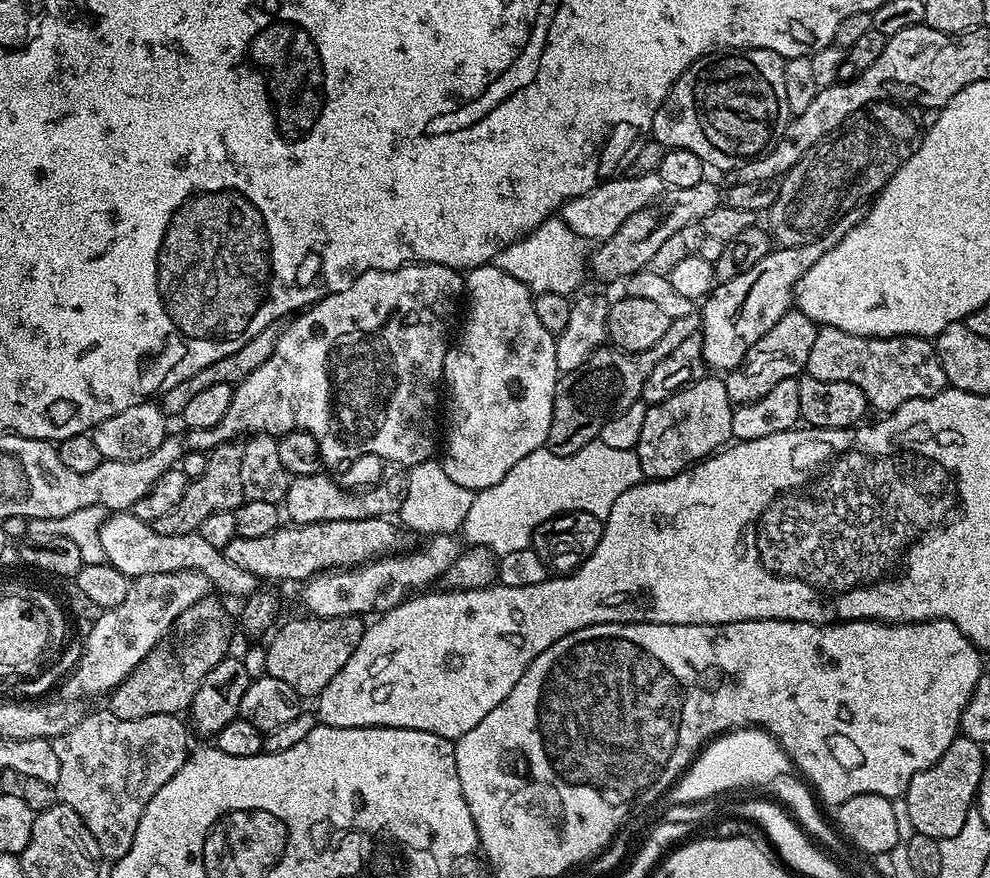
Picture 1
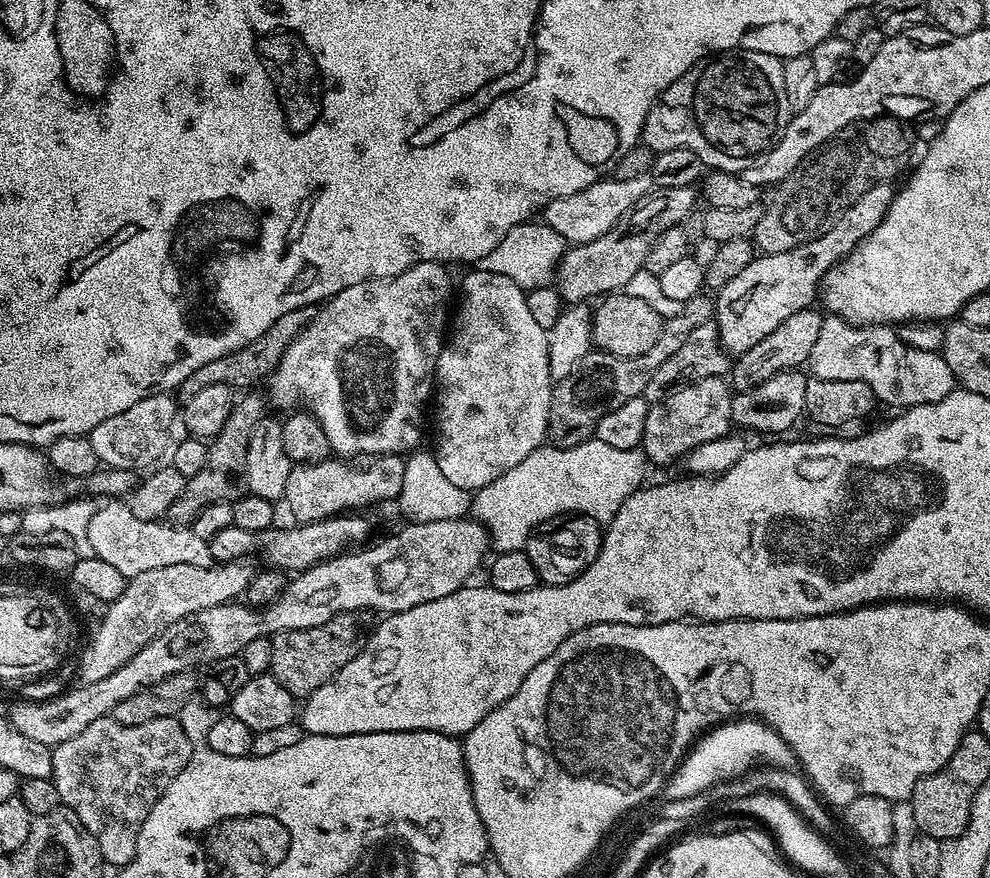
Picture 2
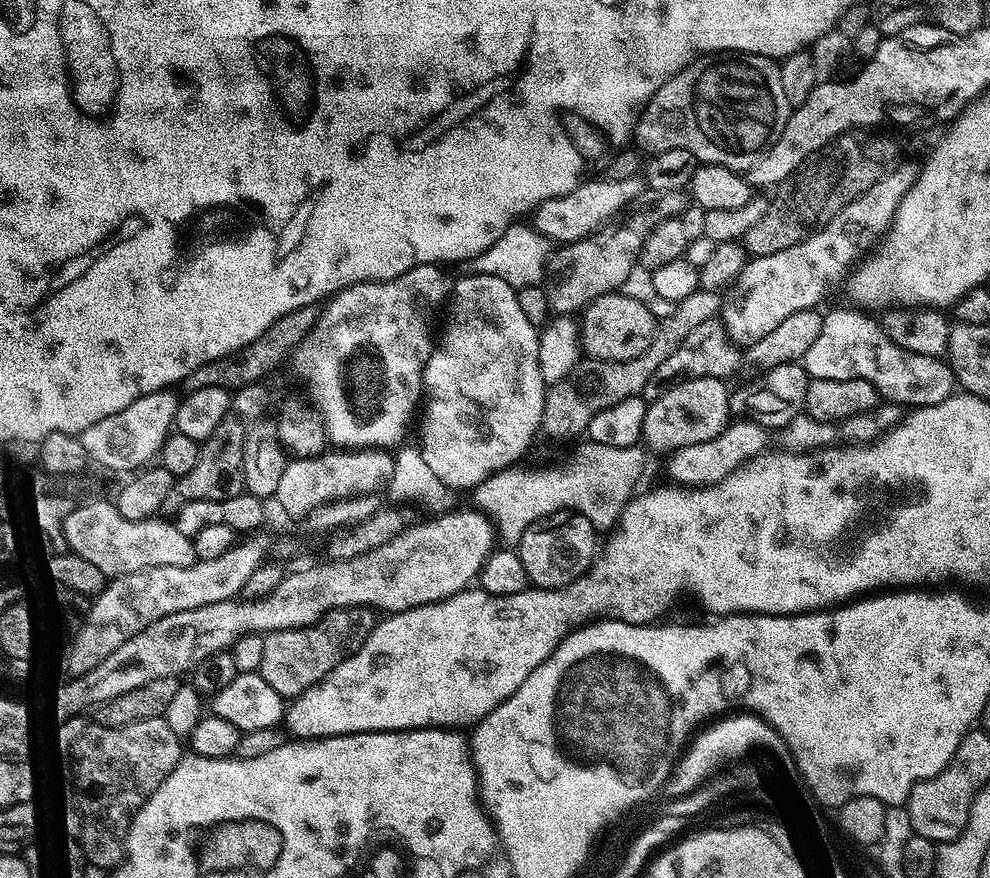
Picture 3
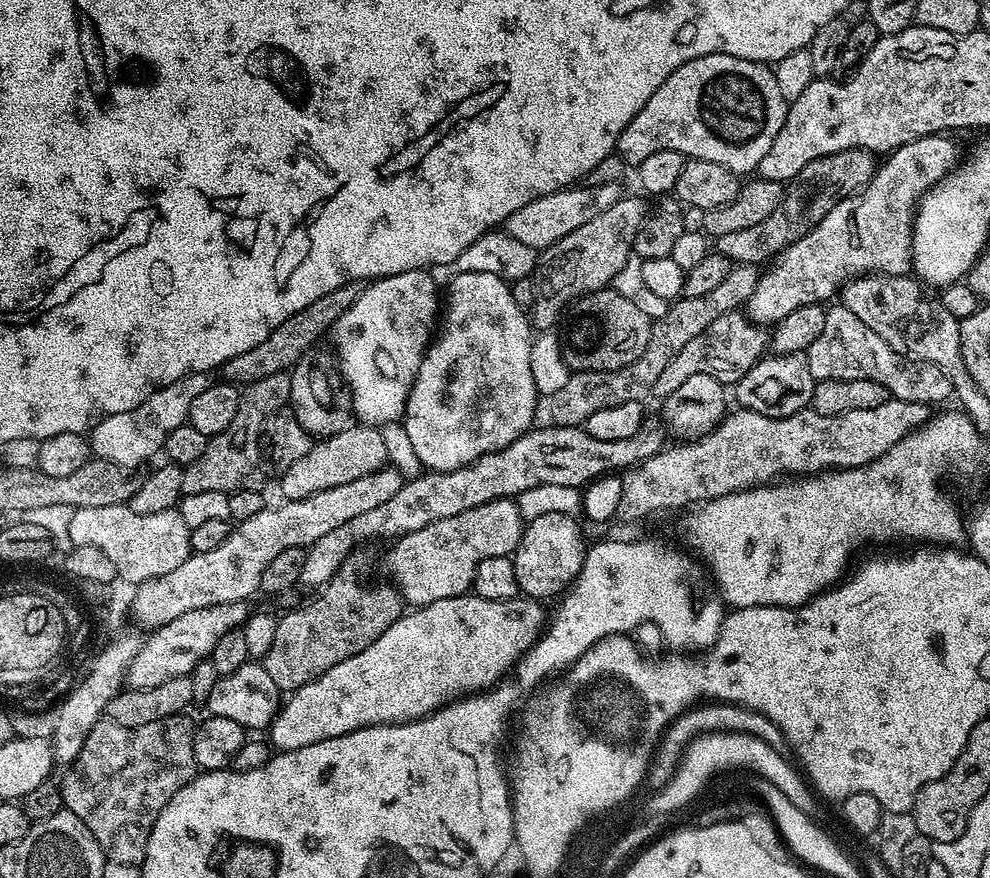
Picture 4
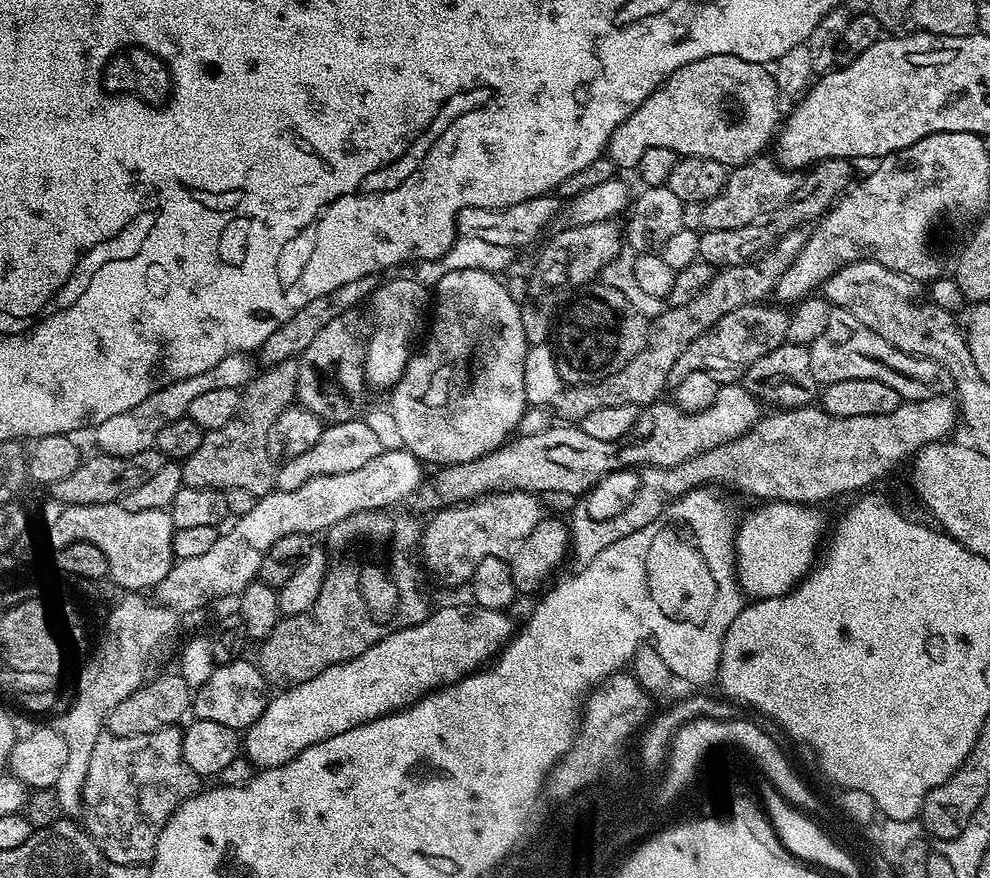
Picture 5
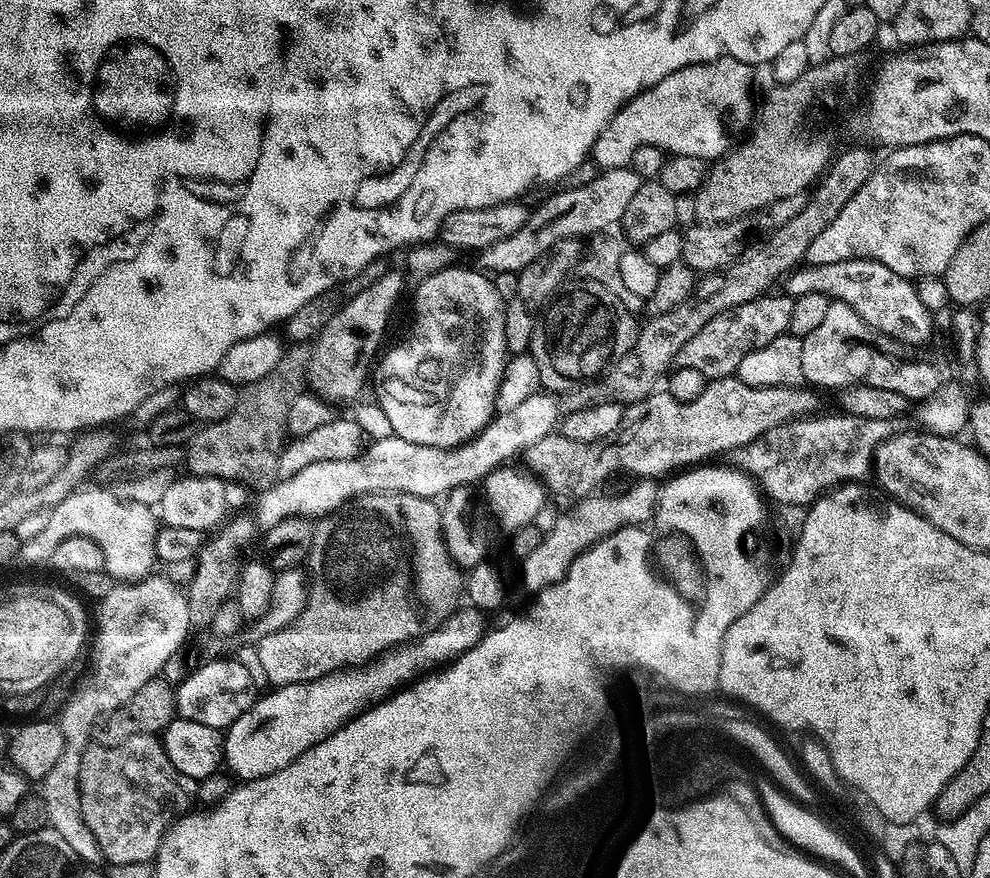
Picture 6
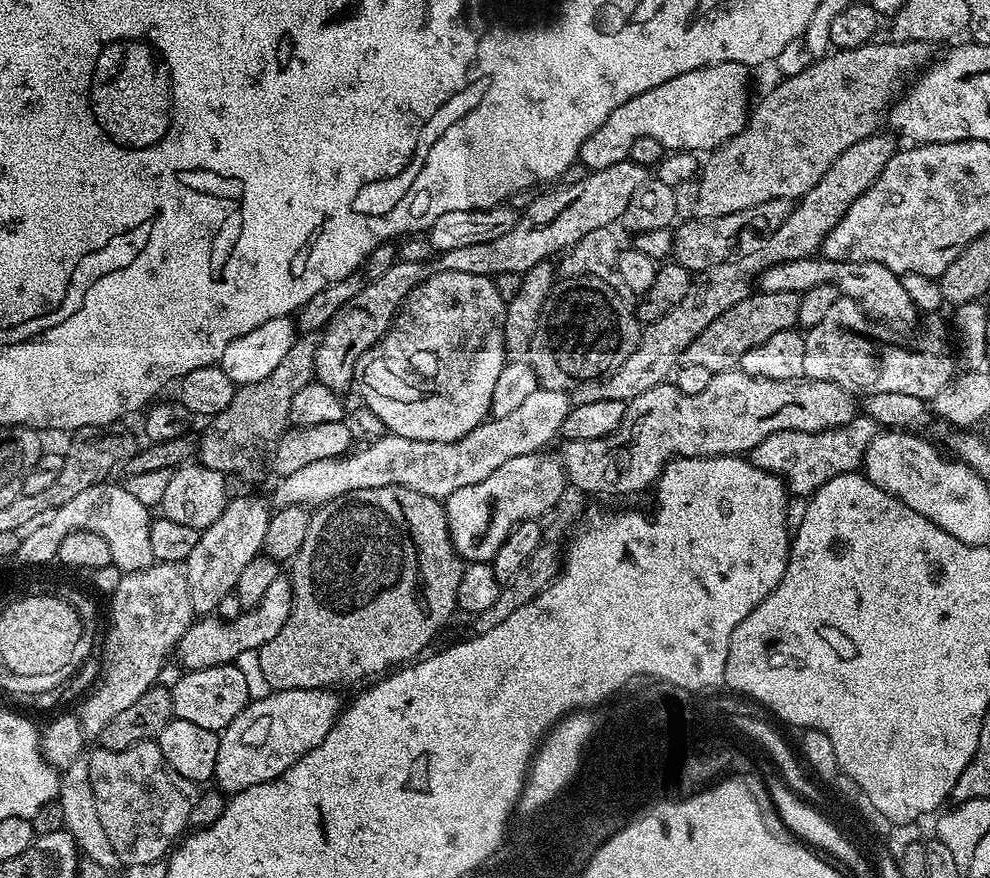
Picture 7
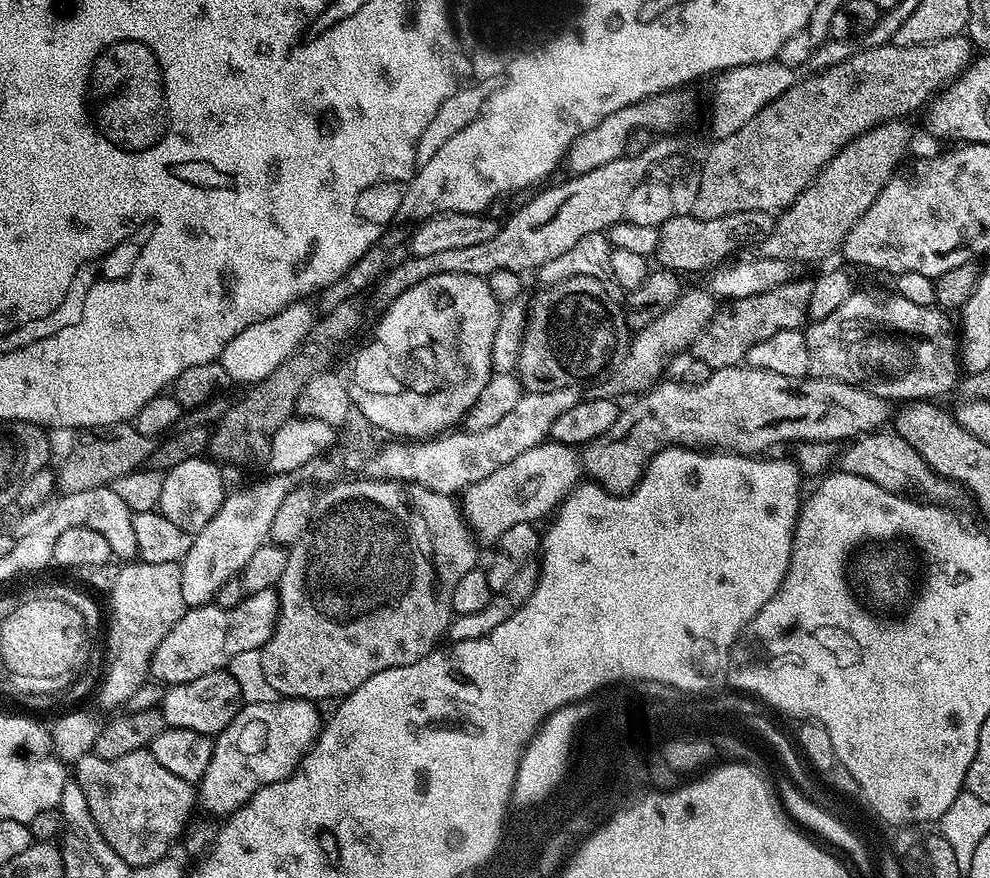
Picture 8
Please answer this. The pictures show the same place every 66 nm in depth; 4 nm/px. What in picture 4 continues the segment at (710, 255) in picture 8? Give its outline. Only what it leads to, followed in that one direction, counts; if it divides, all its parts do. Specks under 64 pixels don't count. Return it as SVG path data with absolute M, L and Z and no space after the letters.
M865 148L842 150L838 154L826 154L822 158L814 158L799 170L795 179L789 180L784 189L784 197L778 202L778 210L770 214L770 218L762 218L758 226L749 226L747 230L733 230L730 234L715 237L715 251L731 260L733 265L750 264L764 266L773 258L789 248L798 238L802 238L816 227L818 222L838 202L847 196L854 196L865 188L876 173L878 160Z

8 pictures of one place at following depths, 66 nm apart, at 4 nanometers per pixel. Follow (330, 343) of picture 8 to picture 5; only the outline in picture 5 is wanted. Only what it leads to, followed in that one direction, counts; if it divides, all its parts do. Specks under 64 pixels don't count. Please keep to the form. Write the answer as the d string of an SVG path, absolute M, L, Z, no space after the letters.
M287 360L265 367L264 373L253 375L250 383L245 384L240 392L238 414L213 432L205 432L202 446L182 461L182 478L186 488L214 488L227 490L237 487L252 491L259 498L273 491L276 482L274 464L268 461L264 448L258 441L264 431L275 429L278 414L293 407L296 400L296 382L298 366L296 360Z

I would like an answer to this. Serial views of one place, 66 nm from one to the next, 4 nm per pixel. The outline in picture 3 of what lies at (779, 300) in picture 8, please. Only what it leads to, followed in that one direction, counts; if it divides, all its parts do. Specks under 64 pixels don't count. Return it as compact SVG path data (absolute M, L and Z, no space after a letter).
M723 319L707 320L702 322L702 326L697 326L695 330L670 354L670 358L664 359L662 366L650 374L650 382L646 382L642 393L645 401L651 402L662 398L666 390L670 390L675 384L681 384L694 378L718 378L727 381L728 376L732 376L742 364L742 348L733 340L728 332L727 326L724 325Z

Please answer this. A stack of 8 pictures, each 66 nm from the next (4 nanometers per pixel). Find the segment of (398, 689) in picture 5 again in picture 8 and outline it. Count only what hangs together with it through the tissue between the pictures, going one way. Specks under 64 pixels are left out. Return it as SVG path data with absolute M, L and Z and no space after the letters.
M272 698L269 704L248 704L241 707L240 713L225 726L224 731L215 737L212 745L210 766L204 779L198 785L198 800L212 812L231 814L242 807L262 786L288 779L288 775L296 769L301 758L316 742L322 727L322 716L311 700L290 700Z

